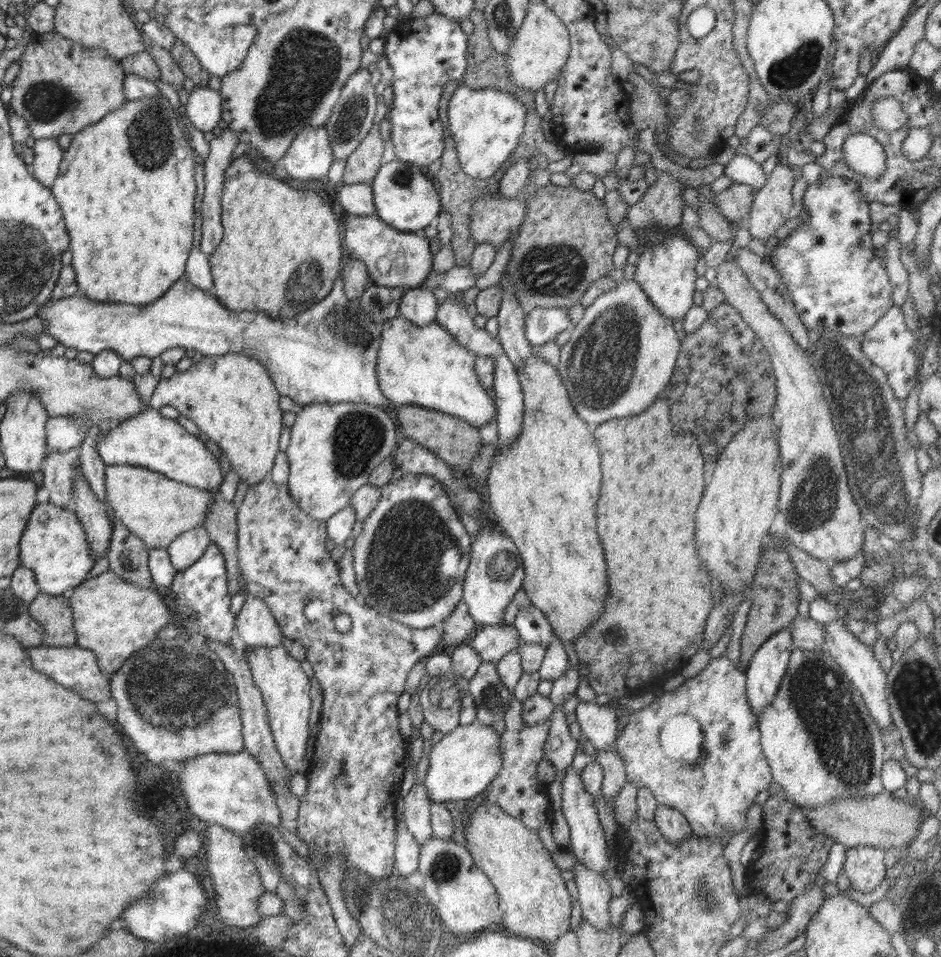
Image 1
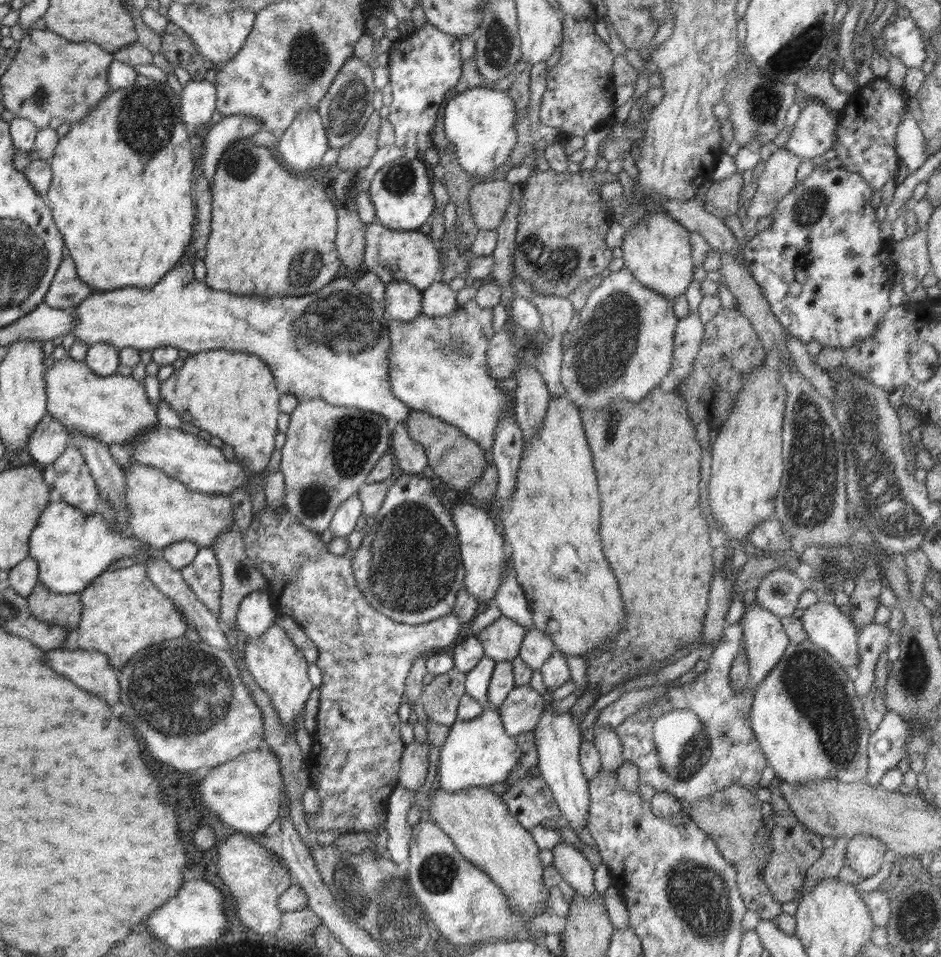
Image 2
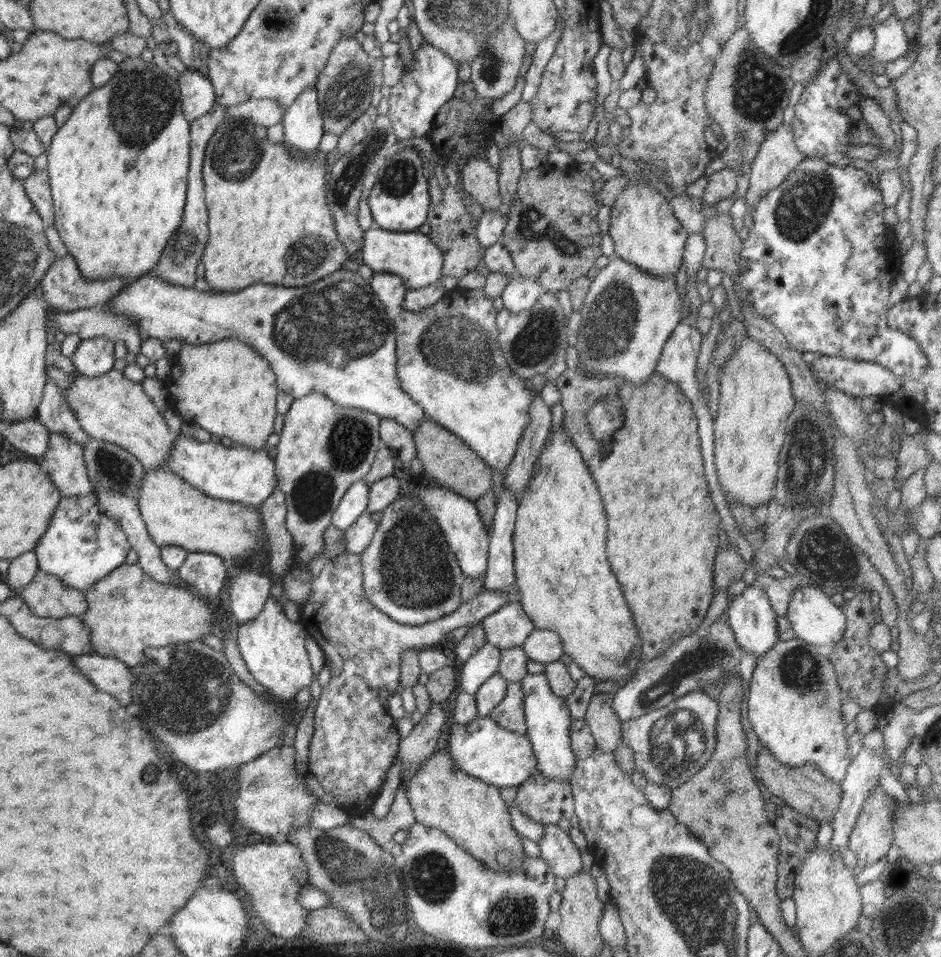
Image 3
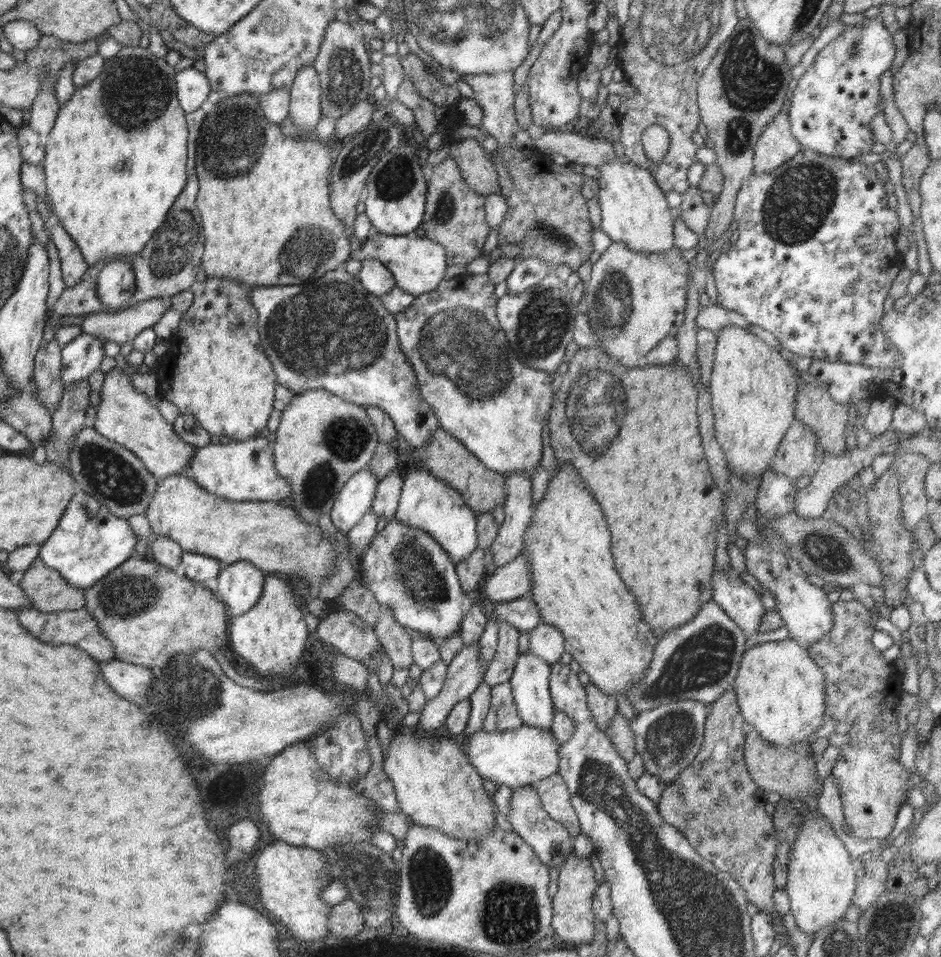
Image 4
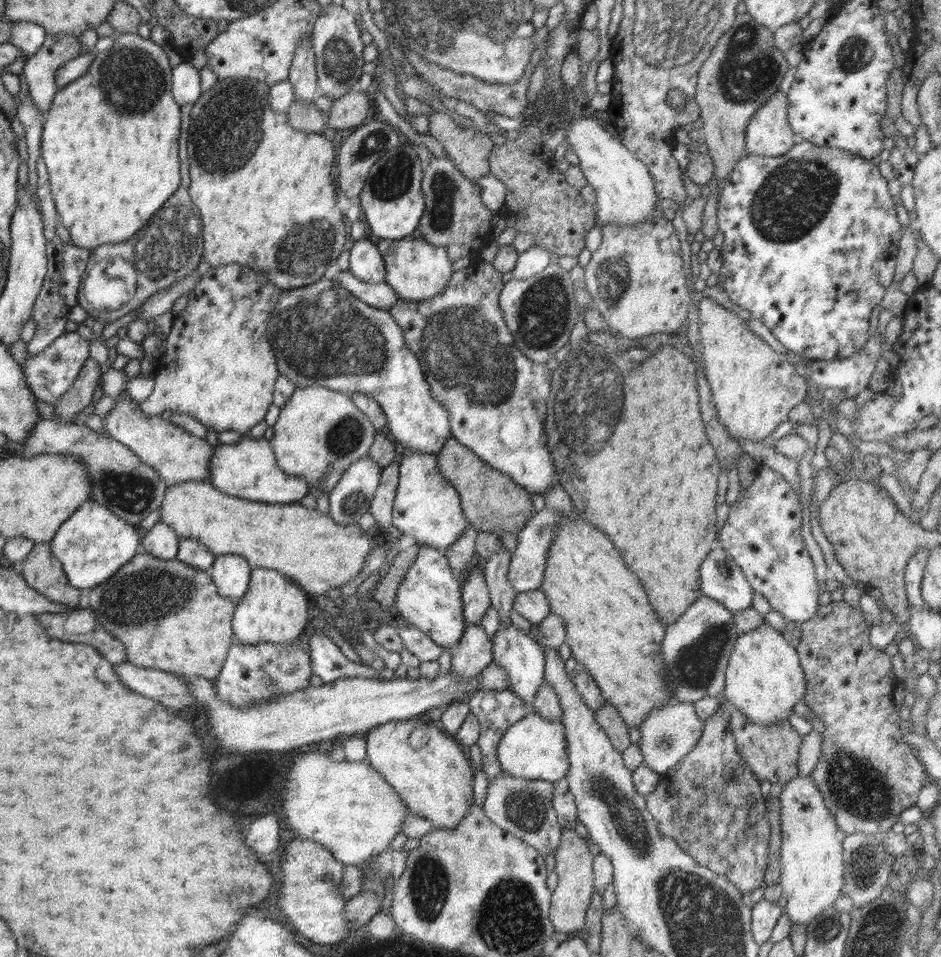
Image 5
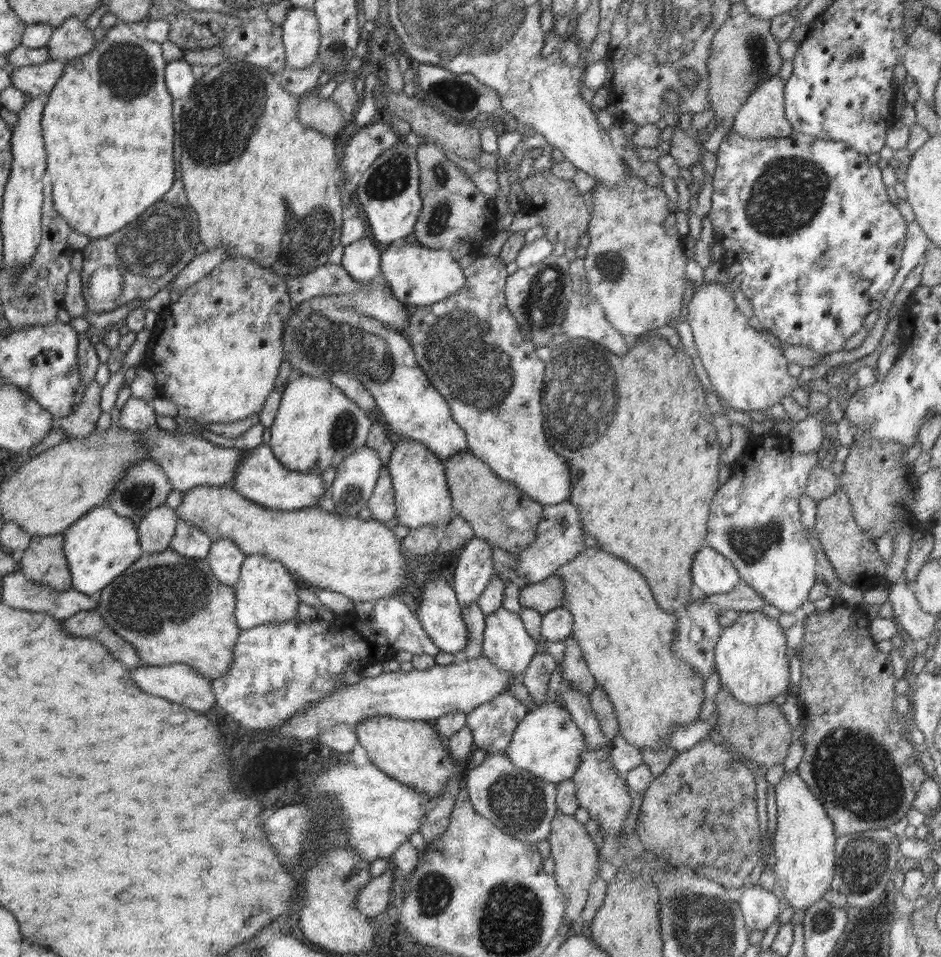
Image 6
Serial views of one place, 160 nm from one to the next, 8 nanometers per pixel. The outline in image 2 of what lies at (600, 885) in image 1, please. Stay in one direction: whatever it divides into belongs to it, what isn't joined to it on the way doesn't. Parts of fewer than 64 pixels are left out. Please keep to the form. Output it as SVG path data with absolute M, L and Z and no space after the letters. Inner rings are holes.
M562 841L553 848L553 866L558 869L576 894L589 901L598 896L594 888L594 871L590 861L570 843Z

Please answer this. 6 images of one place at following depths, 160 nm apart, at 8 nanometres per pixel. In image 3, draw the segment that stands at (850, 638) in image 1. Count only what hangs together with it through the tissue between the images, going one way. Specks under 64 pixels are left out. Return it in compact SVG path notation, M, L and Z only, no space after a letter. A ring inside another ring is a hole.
M808 583L791 595L786 617L791 622L795 636L812 645L836 644L846 628L846 617L840 607L830 601L830 594Z

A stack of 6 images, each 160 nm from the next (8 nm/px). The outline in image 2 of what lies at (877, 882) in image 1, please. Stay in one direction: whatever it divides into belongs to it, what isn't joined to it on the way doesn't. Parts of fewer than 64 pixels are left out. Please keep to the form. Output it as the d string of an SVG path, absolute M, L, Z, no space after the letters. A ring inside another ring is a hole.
M856 835L847 841L845 860L850 862L849 868L854 871L856 880L863 880L874 876L885 864L882 857L886 851L880 839Z

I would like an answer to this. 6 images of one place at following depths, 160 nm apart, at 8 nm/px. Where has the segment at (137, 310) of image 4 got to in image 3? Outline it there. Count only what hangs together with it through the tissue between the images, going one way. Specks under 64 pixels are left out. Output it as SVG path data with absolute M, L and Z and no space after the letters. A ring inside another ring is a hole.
M106 305L80 310L70 310L68 312L60 312L58 310L54 317L50 317L50 313L47 310L47 325L50 330L54 332L56 328L58 328L58 330L62 330L66 335L78 334L81 339L101 336L102 338L107 338L115 342L124 340L124 344L128 350L125 357L127 363L136 360L136 355L140 352L141 342L143 341L140 336L140 331L137 329L137 324L129 316L115 313Z

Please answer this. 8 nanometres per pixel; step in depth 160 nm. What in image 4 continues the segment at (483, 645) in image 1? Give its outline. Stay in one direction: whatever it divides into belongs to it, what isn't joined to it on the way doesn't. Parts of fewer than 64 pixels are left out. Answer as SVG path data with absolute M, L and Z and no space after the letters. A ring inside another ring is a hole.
M530 596L498 603L489 608L488 614L496 626L499 627L500 621L509 622L520 634L530 632L541 622L539 610Z

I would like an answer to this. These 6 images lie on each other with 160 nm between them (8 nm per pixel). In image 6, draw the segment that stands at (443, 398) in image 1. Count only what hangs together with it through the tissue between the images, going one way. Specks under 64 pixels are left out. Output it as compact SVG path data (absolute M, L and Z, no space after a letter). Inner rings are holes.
M486 254L464 268L463 273L466 277L464 288L450 298L428 306L407 305L409 326L403 334L409 339L420 368L446 399L453 419L465 432L467 450L484 461L498 478L516 484L540 505L565 502L571 491L568 462L551 448L542 426L541 400L546 366L536 355L533 342L520 332L508 310L506 264L499 256Z

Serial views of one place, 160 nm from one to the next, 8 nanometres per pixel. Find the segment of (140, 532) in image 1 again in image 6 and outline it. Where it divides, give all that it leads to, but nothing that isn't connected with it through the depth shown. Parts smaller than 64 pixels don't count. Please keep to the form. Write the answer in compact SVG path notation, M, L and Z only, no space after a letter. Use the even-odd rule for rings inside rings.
M196 486L187 490L184 499L182 499L182 503L176 508L175 512L177 520L186 522L188 526L196 526L202 532L205 532L213 541L218 540L219 538L229 538L245 555L261 554L268 558L268 560L277 560L286 567L286 570L288 570L289 573L294 572L298 578L302 579L305 583L310 584L312 587L327 588L328 590L332 590L332 592L340 592L340 594L348 596L353 602L377 601L378 599L389 598L393 596L393 594L398 594L398 592L405 590L404 587L409 579L408 576L406 576L407 556L402 552L401 542L396 538L394 532L392 532L392 525L387 525L374 519L365 520L357 517L344 518L337 516L335 513L326 512L326 510L322 510L322 508L318 506L315 508L294 511L271 510L247 500L234 488L210 486Z

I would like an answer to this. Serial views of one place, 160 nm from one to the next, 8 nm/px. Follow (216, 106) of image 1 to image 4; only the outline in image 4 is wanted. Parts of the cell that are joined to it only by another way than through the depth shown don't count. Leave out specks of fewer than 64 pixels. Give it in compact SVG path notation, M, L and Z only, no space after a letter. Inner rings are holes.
M193 66L175 73L175 81L179 106L185 114L196 112L208 100L211 91L209 80Z

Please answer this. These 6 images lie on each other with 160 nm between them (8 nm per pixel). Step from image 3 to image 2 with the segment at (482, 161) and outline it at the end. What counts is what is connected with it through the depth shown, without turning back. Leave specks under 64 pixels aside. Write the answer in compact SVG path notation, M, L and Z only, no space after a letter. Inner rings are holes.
M480 180L469 190L469 205L473 221L479 230L495 231L512 202L512 184L506 180Z

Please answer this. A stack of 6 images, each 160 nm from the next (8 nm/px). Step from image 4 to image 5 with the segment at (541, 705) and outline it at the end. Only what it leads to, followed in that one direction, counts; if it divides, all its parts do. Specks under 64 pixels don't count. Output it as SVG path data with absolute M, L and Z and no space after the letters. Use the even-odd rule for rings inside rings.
M500 625L496 634L491 638L493 662L499 664L506 671L510 681L510 690L523 700L529 711L535 699L538 687L545 678L545 652L531 634L516 629L514 625Z

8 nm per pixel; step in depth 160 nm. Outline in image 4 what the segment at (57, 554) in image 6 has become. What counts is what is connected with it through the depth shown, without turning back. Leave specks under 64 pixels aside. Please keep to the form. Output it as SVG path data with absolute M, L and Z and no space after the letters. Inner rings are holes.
M40 557L23 572L21 590L31 600L32 608L40 612L78 610L85 606L84 590L78 589L57 571L48 568Z

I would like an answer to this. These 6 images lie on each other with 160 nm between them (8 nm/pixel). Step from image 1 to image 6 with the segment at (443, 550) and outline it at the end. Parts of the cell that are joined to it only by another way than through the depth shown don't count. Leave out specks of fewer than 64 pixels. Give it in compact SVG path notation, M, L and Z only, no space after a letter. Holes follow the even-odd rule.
M431 576L422 589L422 596L417 600L419 607L416 611L422 628L432 639L432 642L442 651L459 656L468 643L467 626L462 618L462 607L457 599L455 590L444 579Z

